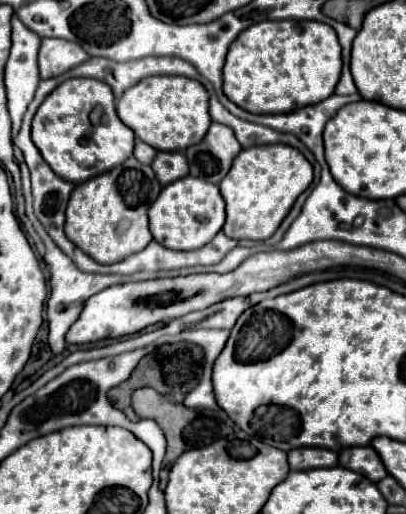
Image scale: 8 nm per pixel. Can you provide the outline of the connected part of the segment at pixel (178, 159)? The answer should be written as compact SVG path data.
M157 152L157 158L151 162L151 166L161 186L167 186L189 174L189 164L183 152Z

